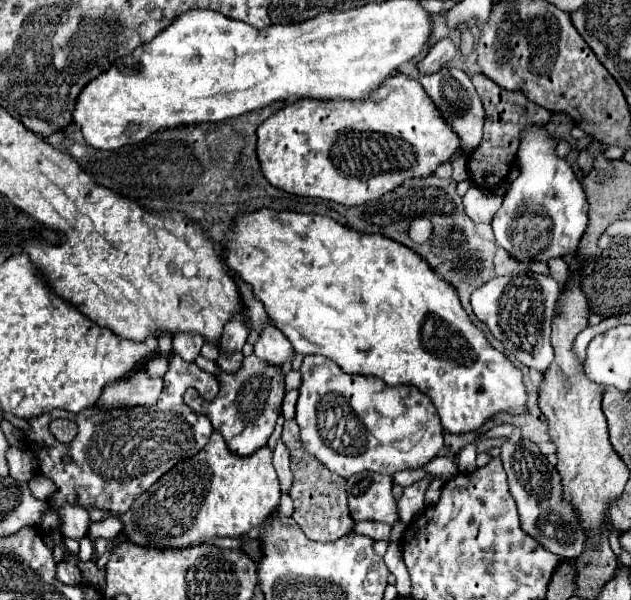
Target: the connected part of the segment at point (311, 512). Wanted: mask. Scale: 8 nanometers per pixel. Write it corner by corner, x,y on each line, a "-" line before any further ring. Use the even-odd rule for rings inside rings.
285,420
281,440
291,452
291,472
295,478
293,488
291,488
291,498
295,502
293,520
299,524
299,528
309,540
331,542
331,540
337,540
339,536
345,536
353,528
353,520
347,512
347,494
345,494
347,480
323,468
323,464
319,464
315,456
303,452
303,446
299,442
299,428
295,420

